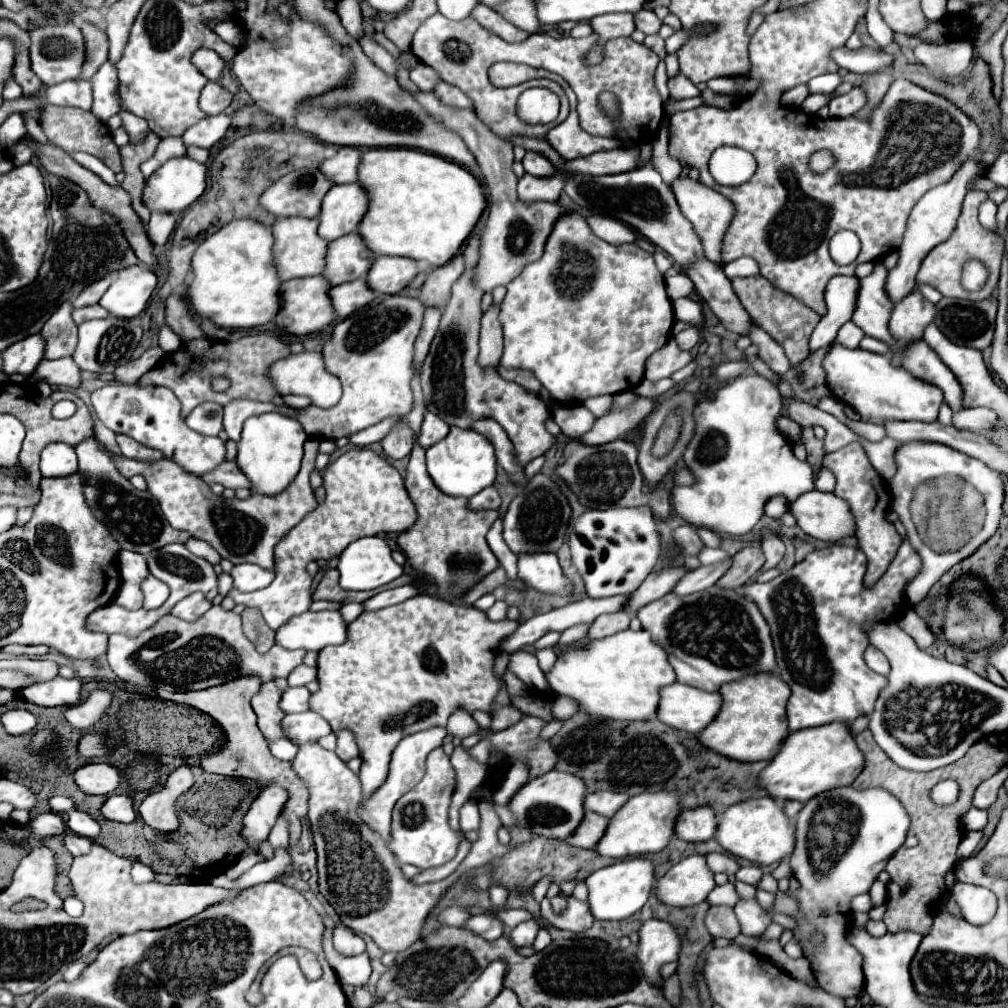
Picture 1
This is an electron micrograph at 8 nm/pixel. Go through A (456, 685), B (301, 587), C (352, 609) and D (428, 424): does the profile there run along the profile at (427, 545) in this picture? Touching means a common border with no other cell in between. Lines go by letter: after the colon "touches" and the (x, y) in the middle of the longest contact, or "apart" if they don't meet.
A: touches (449, 601)
B: touches (413, 504)
C: apart
D: touches (420, 444)

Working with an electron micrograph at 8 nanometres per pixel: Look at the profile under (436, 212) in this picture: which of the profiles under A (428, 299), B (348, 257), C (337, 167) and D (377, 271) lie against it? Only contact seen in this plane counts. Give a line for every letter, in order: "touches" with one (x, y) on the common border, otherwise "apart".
A: touches (447, 261)
B: touches (365, 244)
C: touches (358, 164)
D: touches (400, 256)

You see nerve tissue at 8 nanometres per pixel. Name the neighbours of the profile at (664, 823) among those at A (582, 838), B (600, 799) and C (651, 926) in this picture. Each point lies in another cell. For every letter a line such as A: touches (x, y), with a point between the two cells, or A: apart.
A: touches (602, 834)
B: touches (619, 807)
C: apart

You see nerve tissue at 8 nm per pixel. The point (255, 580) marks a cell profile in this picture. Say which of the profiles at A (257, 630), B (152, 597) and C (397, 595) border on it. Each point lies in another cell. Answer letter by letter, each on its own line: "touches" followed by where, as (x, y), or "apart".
A: apart
B: apart
C: apart

